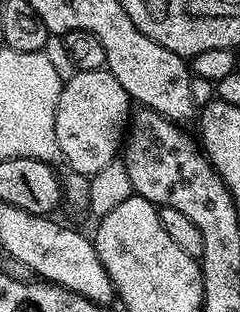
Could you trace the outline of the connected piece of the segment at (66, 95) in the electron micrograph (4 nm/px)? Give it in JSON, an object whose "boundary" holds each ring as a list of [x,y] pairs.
{"boundary":[[[108,70],[74,71],[71,76],[63,82],[56,105],[58,153],[73,174],[89,177],[119,158],[132,118],[132,100]]]}

